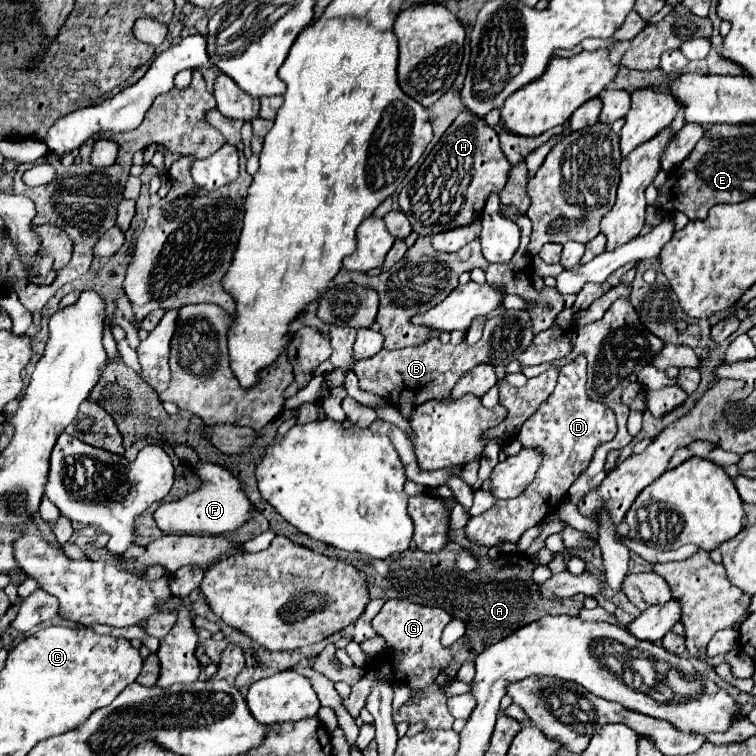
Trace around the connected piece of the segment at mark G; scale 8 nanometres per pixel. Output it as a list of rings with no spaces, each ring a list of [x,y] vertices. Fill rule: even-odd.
[[[388,600],[372,620],[372,626],[376,628],[376,632],[380,636],[384,636],[388,650],[386,650],[384,656],[374,660],[366,668],[364,678],[358,684],[352,686],[352,694],[344,700],[346,710],[356,718],[360,714],[360,710],[366,706],[366,696],[370,694],[372,682],[376,678],[386,678],[386,680],[394,678],[394,680],[404,680],[412,688],[412,694],[416,690],[424,692],[424,696],[418,704],[414,704],[412,698],[410,698],[400,708],[400,712],[394,712],[396,724],[406,720],[410,724],[412,722],[424,722],[426,728],[450,730],[452,724],[454,724],[454,716],[446,710],[446,696],[444,696],[444,692],[440,692],[440,688],[456,678],[456,672],[462,666],[462,662],[474,660],[474,654],[464,646],[462,640],[454,642],[448,648],[442,646],[440,634],[450,620],[452,620],[452,616],[440,606],[422,606],[422,604],[414,604],[414,602],[408,602],[408,600]],[[396,650],[402,650],[400,662],[388,662],[388,652],[396,652]]]

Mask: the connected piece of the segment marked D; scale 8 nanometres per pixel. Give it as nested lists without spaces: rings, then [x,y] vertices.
[[[578,356],[578,358],[572,360],[572,364],[566,364],[560,370],[560,378],[558,378],[558,384],[556,384],[552,396],[548,396],[548,400],[544,400],[538,406],[538,412],[534,412],[534,416],[530,416],[530,420],[526,420],[526,424],[522,424],[522,428],[518,432],[518,440],[522,442],[522,446],[538,446],[544,452],[544,460],[542,460],[542,464],[540,464],[540,468],[536,472],[534,482],[520,496],[516,496],[514,500],[498,500],[484,514],[472,516],[468,520],[468,526],[466,526],[466,536],[474,538],[476,542],[480,542],[484,546],[498,546],[504,540],[518,542],[518,538],[522,536],[524,530],[532,528],[544,516],[548,516],[548,514],[558,510],[558,504],[562,504],[564,498],[568,496],[570,484],[588,466],[588,462],[590,462],[590,458],[594,454],[594,448],[598,444],[608,442],[608,440],[614,438],[614,434],[616,434],[616,416],[614,416],[614,412],[606,404],[590,400],[586,396],[584,384],[586,384],[586,356]]]

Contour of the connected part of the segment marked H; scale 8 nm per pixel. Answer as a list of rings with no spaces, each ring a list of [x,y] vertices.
[[[462,110],[440,142],[426,156],[418,174],[408,182],[400,196],[400,210],[408,216],[418,236],[444,232],[456,226],[470,224],[484,210],[490,192],[500,192],[508,180],[510,162],[506,160],[498,134],[480,116],[470,116]]]

